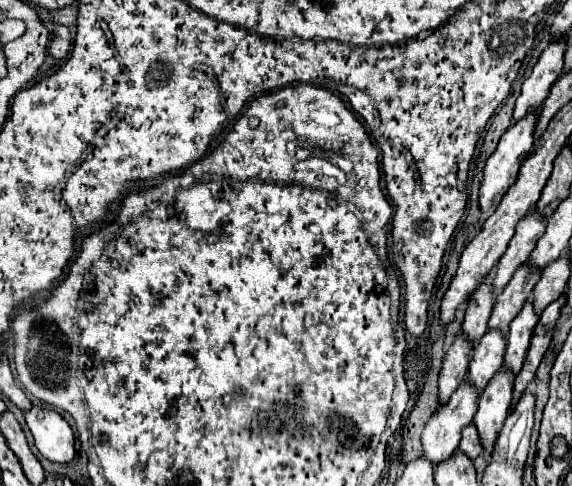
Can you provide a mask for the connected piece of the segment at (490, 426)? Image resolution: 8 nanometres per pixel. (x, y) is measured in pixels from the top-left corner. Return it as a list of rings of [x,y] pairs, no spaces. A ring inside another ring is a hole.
[[[502,367],[480,393],[474,425],[478,427],[482,445],[486,449],[492,449],[496,435],[508,417],[512,403],[512,385],[514,385],[514,373],[508,367]]]

